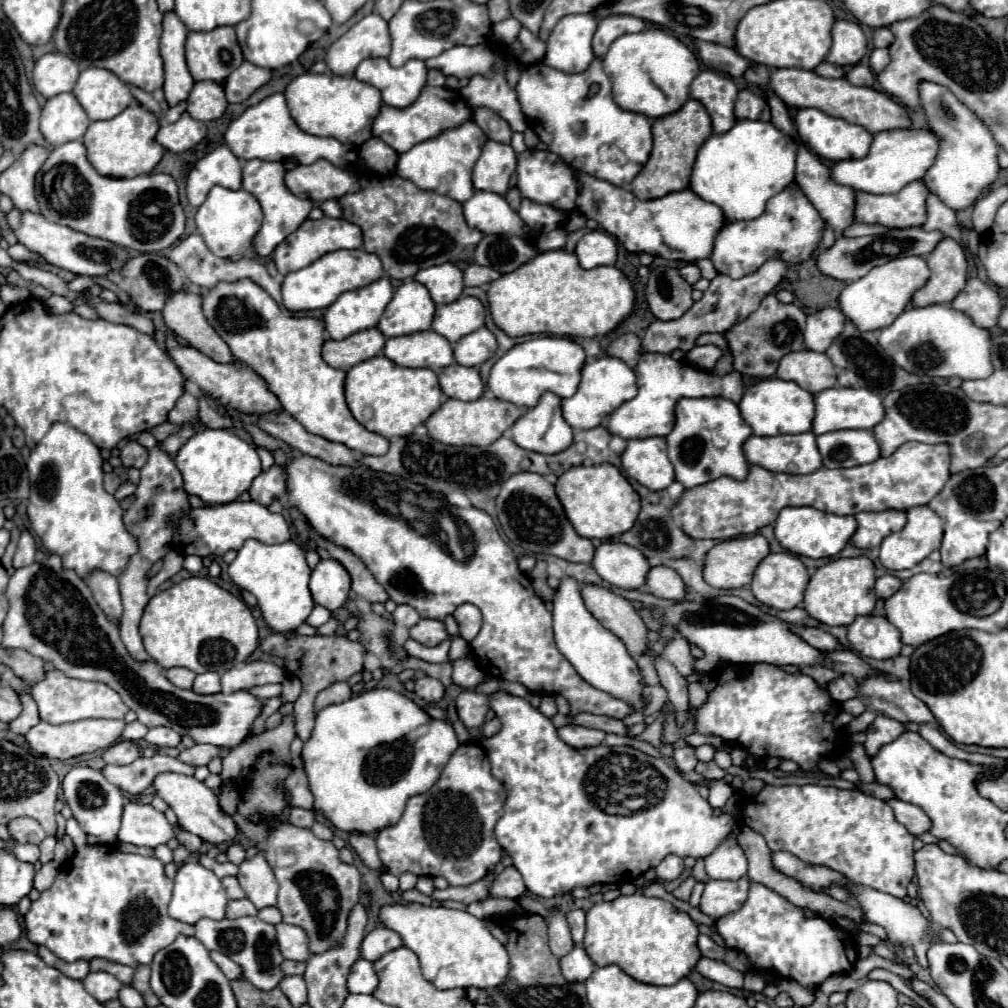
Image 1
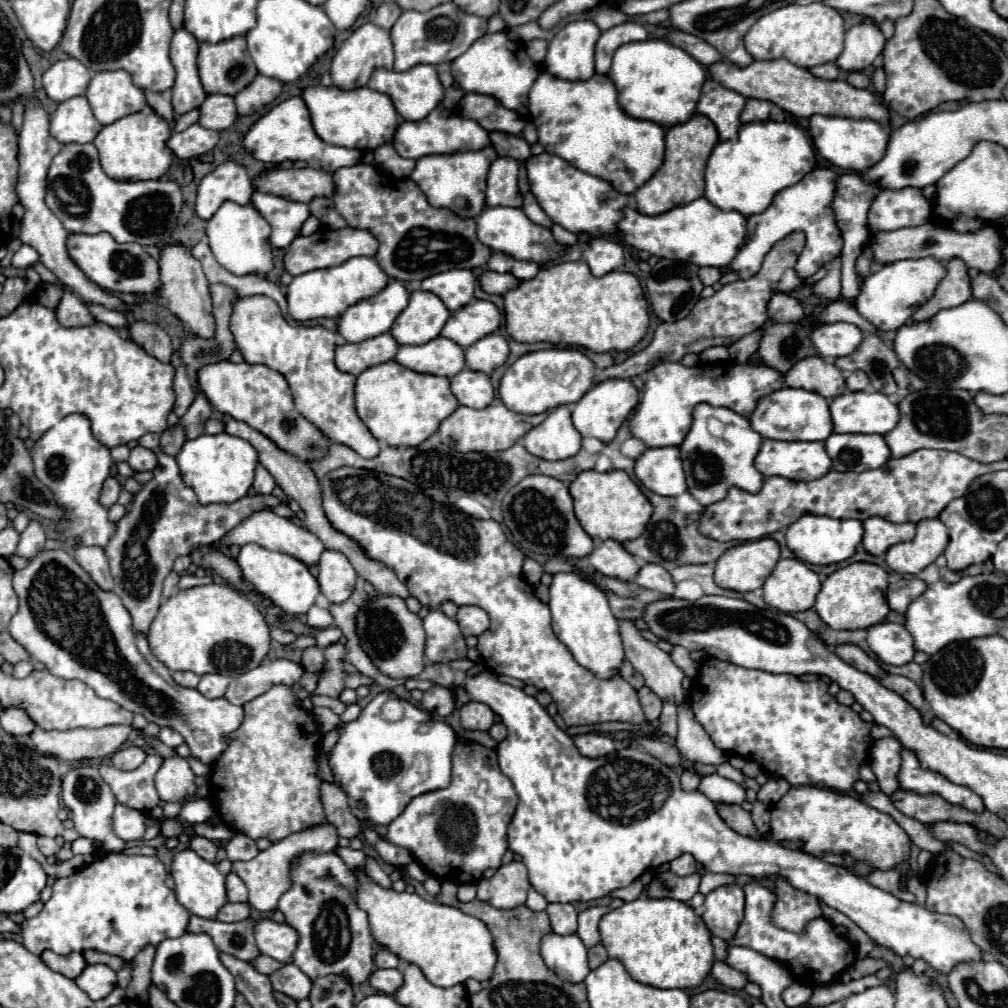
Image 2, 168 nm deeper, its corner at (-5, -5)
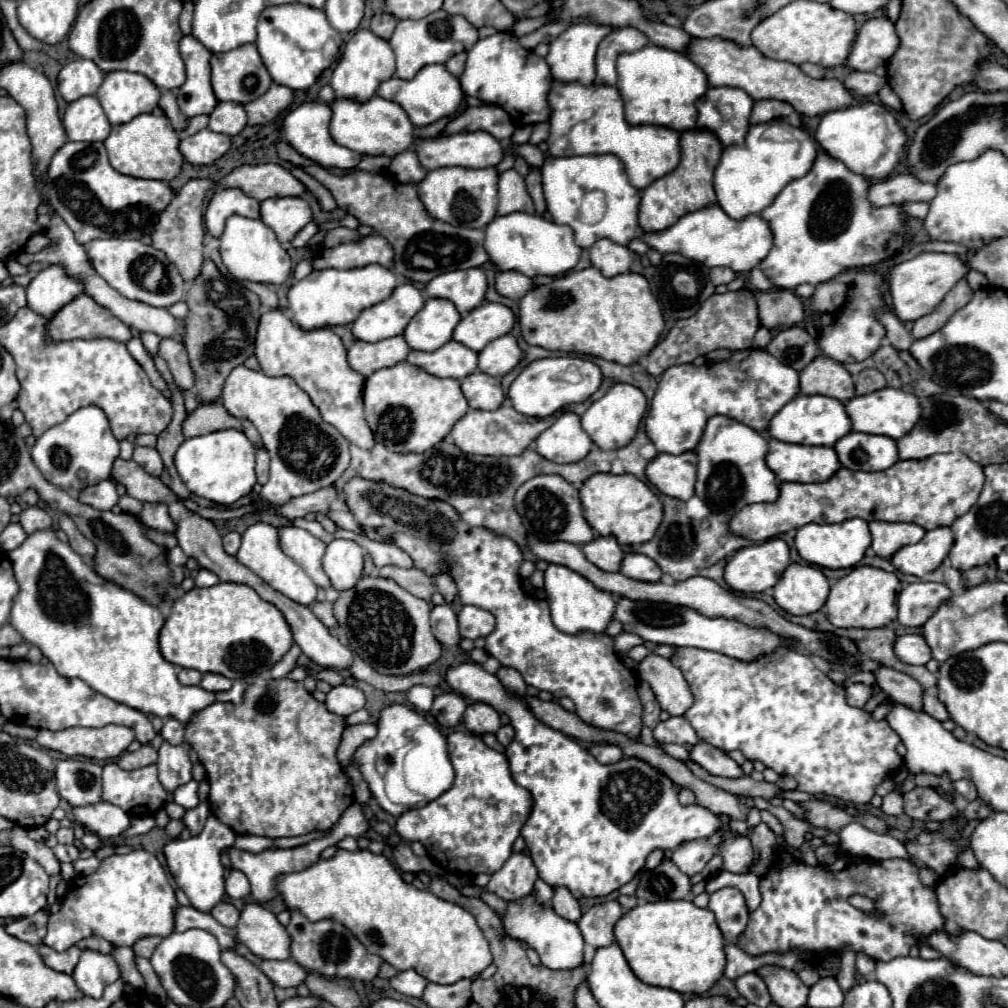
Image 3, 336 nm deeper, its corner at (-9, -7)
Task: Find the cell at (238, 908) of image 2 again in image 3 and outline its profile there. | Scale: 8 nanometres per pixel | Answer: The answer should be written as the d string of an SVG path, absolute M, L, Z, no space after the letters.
M219 903L219 905L213 907L211 915L213 915L221 925L225 925L225 927L235 927L241 913L239 913L239 909L235 909L235 905L231 905L231 903Z

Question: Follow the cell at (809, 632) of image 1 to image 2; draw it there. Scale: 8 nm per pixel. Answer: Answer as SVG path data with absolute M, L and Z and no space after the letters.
M837 645L835 647L835 653L837 653L839 659L843 659L845 663L853 665L855 669L859 669L863 673L869 673L869 675L879 677L879 679L887 675L875 659L871 659L863 649L859 649L855 645Z

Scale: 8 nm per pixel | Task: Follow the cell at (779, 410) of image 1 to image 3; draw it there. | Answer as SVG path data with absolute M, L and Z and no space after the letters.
M795 395L775 417L769 421L767 433L773 439L801 445L827 445L833 447L843 435L851 431L851 421L845 413L845 405L825 395Z

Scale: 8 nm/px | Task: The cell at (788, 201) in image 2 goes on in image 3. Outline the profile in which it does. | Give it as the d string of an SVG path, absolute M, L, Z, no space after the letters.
M819 153L811 171L805 177L791 181L775 197L775 201L759 215L773 233L773 247L767 253L767 257L759 263L759 269L765 273L765 277L775 287L793 291L803 283L819 285L843 273L845 269L867 267L885 257L897 255L905 247L905 237L907 237L907 225L901 221L901 211L897 205L873 209L867 201L867 189L869 181L863 175L849 171L841 161L829 157L827 153Z

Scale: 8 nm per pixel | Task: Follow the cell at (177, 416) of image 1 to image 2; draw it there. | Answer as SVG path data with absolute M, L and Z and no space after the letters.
M173 353L173 357L171 357L171 365L175 367L175 381L173 381L175 407L173 407L173 411L175 411L179 417L183 417L185 411L189 409L189 405L193 403L195 393L193 393L193 387L191 387L189 377L187 377L187 373L185 373L185 367L183 367L183 363L181 363L181 357L179 357L177 353Z

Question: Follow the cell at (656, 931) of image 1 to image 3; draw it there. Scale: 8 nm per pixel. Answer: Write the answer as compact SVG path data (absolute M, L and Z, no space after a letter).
M657 901L633 907L615 923L615 941L627 957L633 973L647 985L667 987L679 993L705 993L725 969L725 941L709 909L701 909L691 901Z

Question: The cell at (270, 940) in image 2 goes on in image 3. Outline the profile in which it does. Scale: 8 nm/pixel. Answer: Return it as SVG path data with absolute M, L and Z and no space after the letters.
M247 905L241 911L241 921L237 923L235 933L239 941L261 959L291 957L291 937L287 929L263 905Z

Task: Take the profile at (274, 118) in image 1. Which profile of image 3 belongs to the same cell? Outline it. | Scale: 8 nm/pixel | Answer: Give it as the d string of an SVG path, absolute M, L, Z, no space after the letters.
M307 101L301 103L299 107L295 107L293 111L289 111L281 123L281 135L279 141L281 143L289 143L299 155L323 165L323 167L337 167L337 169L353 169L359 165L361 155L337 145L331 135L329 135L329 119L331 119L331 109L327 103L319 103L319 101Z

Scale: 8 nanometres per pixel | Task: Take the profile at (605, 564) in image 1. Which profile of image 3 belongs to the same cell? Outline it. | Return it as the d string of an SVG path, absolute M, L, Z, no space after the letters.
M595 537L591 543L583 547L583 553L593 565L609 573L617 573L625 557L615 537Z

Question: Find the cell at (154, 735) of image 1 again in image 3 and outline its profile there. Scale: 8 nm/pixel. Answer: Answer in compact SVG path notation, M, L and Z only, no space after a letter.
M167 719L161 729L161 737L171 745L183 745L185 743L185 725L179 723L177 719Z

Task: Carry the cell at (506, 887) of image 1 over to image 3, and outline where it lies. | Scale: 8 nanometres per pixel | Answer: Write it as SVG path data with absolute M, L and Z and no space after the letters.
M513 853L507 863L491 875L491 881L485 887L467 885L459 891L467 897L481 897L485 891L495 893L505 901L519 901L533 893L533 883L537 881L537 869L525 853Z

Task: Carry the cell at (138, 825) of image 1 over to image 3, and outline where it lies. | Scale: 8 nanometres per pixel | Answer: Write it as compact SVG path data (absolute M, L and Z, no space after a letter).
M105 801L97 803L97 805L77 807L77 809L73 809L73 817L77 823L83 823L91 833L97 833L101 839L119 837L133 823L129 813L125 813L121 807L105 803Z

